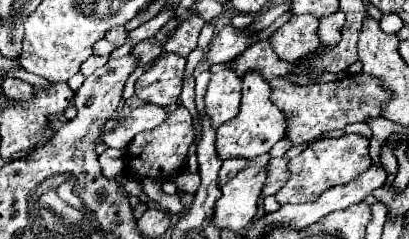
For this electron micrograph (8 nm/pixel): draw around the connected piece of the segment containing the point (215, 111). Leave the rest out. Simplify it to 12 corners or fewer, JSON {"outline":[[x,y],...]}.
{"outline":[[212,74],[204,102],[212,126],[238,112],[240,78]]}

